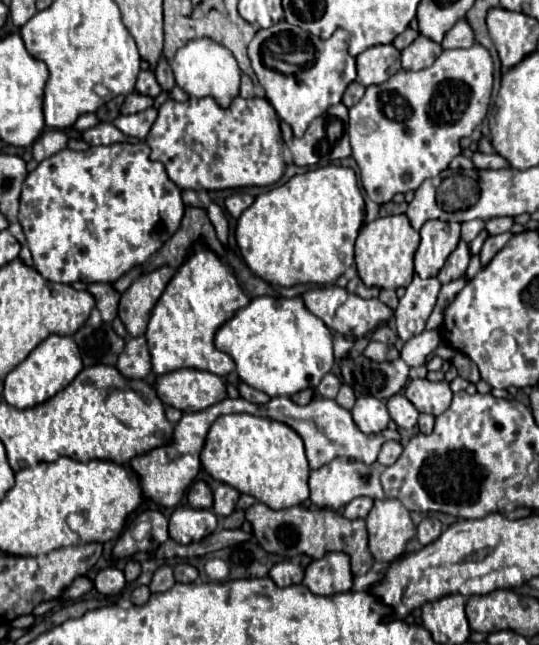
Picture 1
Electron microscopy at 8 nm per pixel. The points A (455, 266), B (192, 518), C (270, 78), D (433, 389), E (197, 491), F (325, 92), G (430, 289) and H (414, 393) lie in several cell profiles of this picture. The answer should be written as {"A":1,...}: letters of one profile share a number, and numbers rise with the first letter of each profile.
{"A":1,"B":2,"C":3,"D":4,"E":5,"F":3,"G":6,"H":4}

